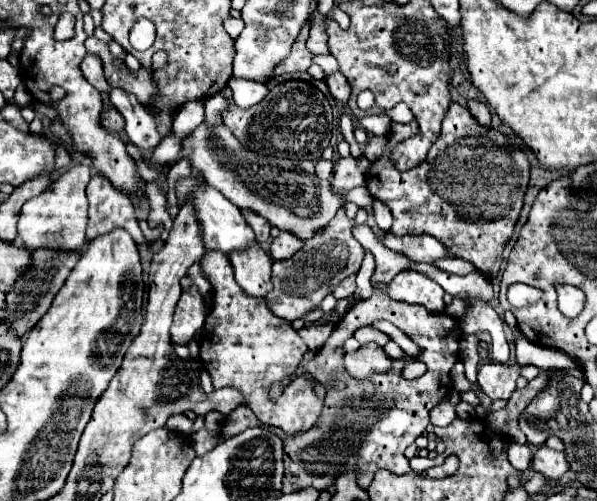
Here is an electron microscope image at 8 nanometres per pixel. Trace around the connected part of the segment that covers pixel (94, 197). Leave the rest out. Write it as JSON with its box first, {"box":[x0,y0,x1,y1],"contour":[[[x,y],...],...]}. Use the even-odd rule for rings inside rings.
{"box":[88,175,164,253],"contour":[[[94,175],[88,183],[88,201],[90,201],[90,223],[88,239],[94,239],[102,233],[112,231],[114,227],[124,227],[140,245],[150,247],[154,253],[164,245],[162,239],[146,241],[136,219],[136,211],[128,193],[114,189],[104,175]]]}

